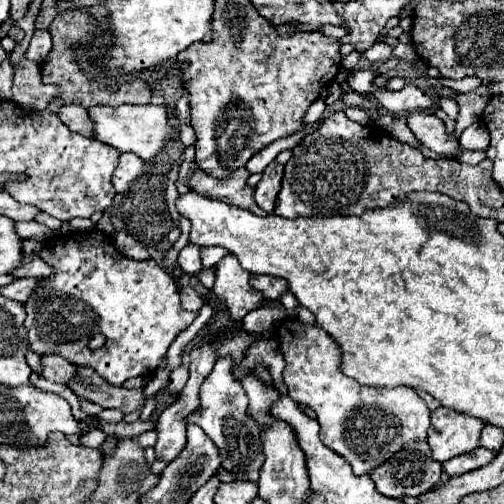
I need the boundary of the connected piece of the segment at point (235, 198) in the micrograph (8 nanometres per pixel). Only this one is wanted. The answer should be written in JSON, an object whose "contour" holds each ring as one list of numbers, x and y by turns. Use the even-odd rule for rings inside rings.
{"contour":[[195,168,193,174,189,176,189,188,201,196,221,200,231,206,245,206,247,210,261,214,263,210,255,204,253,188,247,186,247,178,249,178,249,172,245,168,231,172,223,180,205,174,201,168]]}

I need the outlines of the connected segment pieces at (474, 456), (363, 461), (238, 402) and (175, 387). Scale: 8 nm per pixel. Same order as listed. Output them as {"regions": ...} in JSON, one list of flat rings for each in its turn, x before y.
{"regions":[[[477,448,473,452,467,452,467,454,461,454,457,458,451,458,449,462,443,464,443,470,447,472,447,476,459,476,459,474,465,474,465,472,471,472,471,470,477,470,477,468,485,466,495,456,497,456,497,452,493,452,493,450]],[[287,318,282,321,276,329,276,337,279,341,279,352,285,358,285,370,283,370,283,382,289,390,289,396,315,410,317,422,321,426,321,440,325,442,327,448,343,456,353,472,359,474,369,474,369,470,377,468,381,462,389,460,401,446,409,440,425,440,427,430,429,430,429,408,425,402,419,398,419,394,409,388,409,386,395,386,395,388,373,388,373,386,361,386,353,378,345,376,339,372,341,364,341,350,329,334,311,324,303,324,299,318]],[[219,358,213,372,205,378,201,386,201,406,189,416,187,422,193,422,205,430,205,434,215,442,221,454,221,468,235,474,235,480,257,482,261,466,265,462,263,454,263,432,257,422,247,416,247,394,243,386,229,374,229,358]],[[179,366,169,376,169,384,167,388,173,393,180,393,189,378,188,368]]]}

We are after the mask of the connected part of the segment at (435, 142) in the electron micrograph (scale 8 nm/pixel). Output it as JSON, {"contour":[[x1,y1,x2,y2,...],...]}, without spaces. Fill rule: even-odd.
{"contour":[[411,112,405,116,405,122,411,128,411,132,417,136,417,140,429,150,451,156,457,156,461,152,461,146,455,140,455,136,447,134,443,120,439,120,435,114]]}

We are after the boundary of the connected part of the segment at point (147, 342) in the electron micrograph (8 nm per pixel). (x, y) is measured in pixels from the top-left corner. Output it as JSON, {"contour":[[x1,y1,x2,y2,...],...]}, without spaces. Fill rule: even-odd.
{"contour":[[97,230,83,232,83,234,69,234,69,236,51,238,51,240,49,240,49,248,43,248,39,256,53,268,53,272,51,272,47,278,37,278,37,290,35,290,35,292,29,296,29,300,25,302,25,314,27,314,27,318,25,318,25,324,23,324,23,326,25,326,25,330,27,330,29,348,31,348,33,352,37,352,37,354,45,354,45,352,61,354,61,356,65,356,71,364,93,366,93,368,97,370,97,374,101,374,101,376,103,376,107,382,111,382,113,386,121,386,125,380,129,380,129,378,133,378,133,376,143,376,143,374,153,372,153,370,159,366,159,362,163,360,163,356,165,356,165,352,169,350,171,342,173,342,173,340,195,320,195,316,197,316,197,314,187,312,187,310,181,308,181,300,179,300,177,286,175,286,175,282,171,280,171,276,165,274,165,270,161,270,151,258,137,262,137,260,133,260,133,258,121,256,121,254,115,250,115,246,111,244,111,240,109,240,107,236,103,236,101,232,97,232],[95,334,105,334,107,342,105,342,103,348,97,348,97,350,93,352,93,350,87,348,87,344,89,344,89,340,91,340]]}

